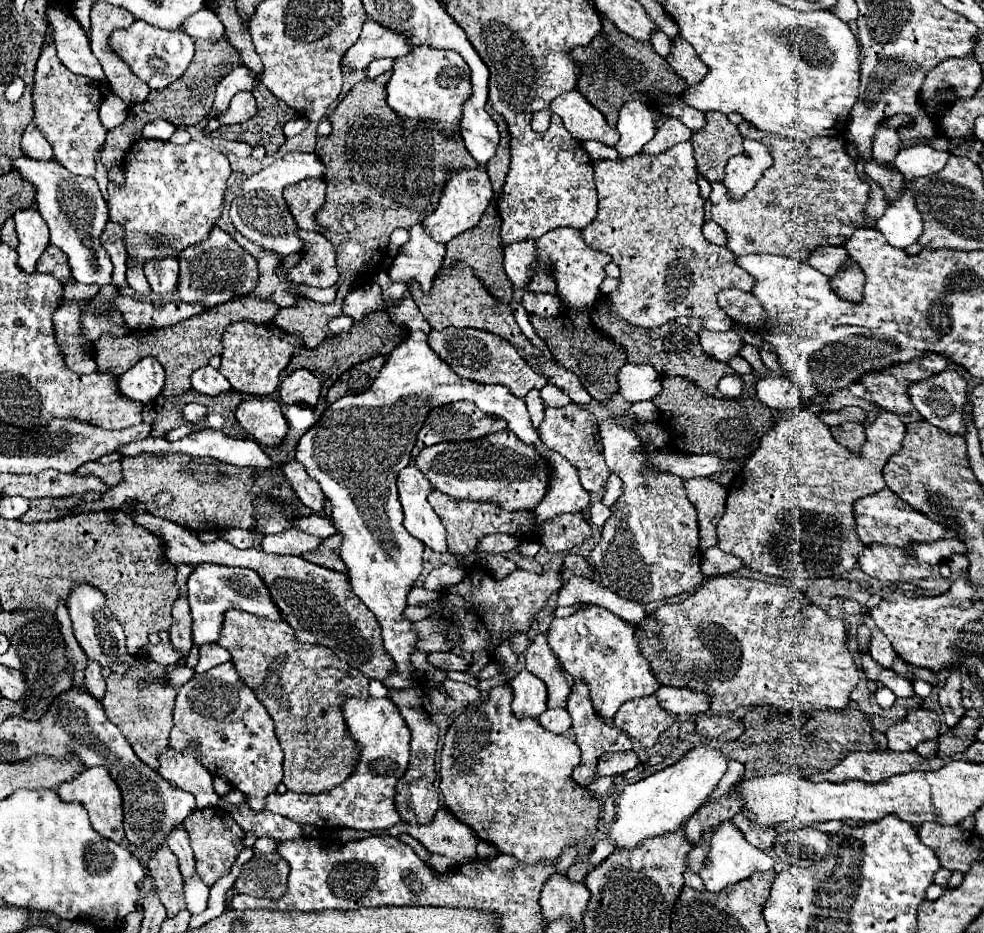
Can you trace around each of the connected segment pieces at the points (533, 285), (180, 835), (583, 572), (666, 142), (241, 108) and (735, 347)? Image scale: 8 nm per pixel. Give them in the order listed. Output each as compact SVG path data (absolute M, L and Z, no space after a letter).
M542 267L538 271L538 275L529 283L528 288L535 293L548 293L548 291L554 291L556 289L556 283L552 281L550 273Z
M184 825L176 827L176 829L170 833L170 837L168 837L168 847L170 847L170 851L178 857L182 877L184 877L184 879L194 877L194 875L196 875L194 855L192 855L192 847L190 847L190 841L188 841L188 835L186 835Z
M568 553L564 557L564 563L562 563L562 569L560 569L560 577L562 577L562 585L568 583L568 577L586 577L586 579L592 579L594 575L594 569L590 567L588 559L584 559L582 555L576 555L576 553Z
M666 117L664 127L660 127L658 133L654 135L654 139L644 145L642 153L644 155L660 155L660 153L668 151L670 147L689 140L691 136L692 131L682 121L678 121L674 117Z
M240 91L240 95L236 95L236 101L230 103L228 111L222 113L220 117L216 117L216 119L230 125L230 123L246 121L246 119L254 117L254 113L256 113L256 103L254 103L254 97L252 97L252 91Z
M732 329L728 331L728 335L722 335L716 331L702 331L700 333L700 345L708 357L722 361L722 363L728 363L730 359L738 357L738 351L744 345L744 341Z

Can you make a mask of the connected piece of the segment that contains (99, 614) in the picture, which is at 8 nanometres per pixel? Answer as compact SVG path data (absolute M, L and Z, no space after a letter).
M78 585L74 587L74 591L70 593L68 599L68 611L74 623L74 635L80 643L80 647L84 649L84 653L100 663L102 669L110 669L116 675L126 675L132 665L134 665L134 657L128 653L126 649L126 639L124 639L124 631L120 627L120 623L114 619L112 611L106 605L106 597L102 591L90 587L90 585Z

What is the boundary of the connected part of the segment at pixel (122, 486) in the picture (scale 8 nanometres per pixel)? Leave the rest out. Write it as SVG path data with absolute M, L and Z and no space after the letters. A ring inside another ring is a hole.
M136 455L136 457L126 457L122 459L122 481L108 489L100 501L94 503L86 503L82 509L84 511L100 511L100 507L104 509L120 509L122 505L130 505L130 501L138 501L146 505L146 511L152 515L158 515L162 519L174 521L178 525L184 525L196 533L202 531L224 531L230 527L240 527L240 529L250 529L254 525L254 507L252 501L258 495L272 495L274 499L280 499L284 503L296 503L300 515L310 515L312 511L308 507L304 507L296 493L292 491L292 487L288 485L288 481L280 475L280 467L274 467L270 471L258 471L252 467L232 467L226 463L220 463L216 459L208 459L208 457L188 457L188 455ZM156 493L170 493L172 495L172 503L170 505L156 505L154 497Z

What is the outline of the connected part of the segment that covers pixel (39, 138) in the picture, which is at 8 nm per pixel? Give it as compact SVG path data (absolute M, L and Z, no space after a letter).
M34 121L26 127L26 131L22 135L22 149L24 149L26 157L32 157L32 159L52 159L52 147L44 139L42 131L36 127Z

